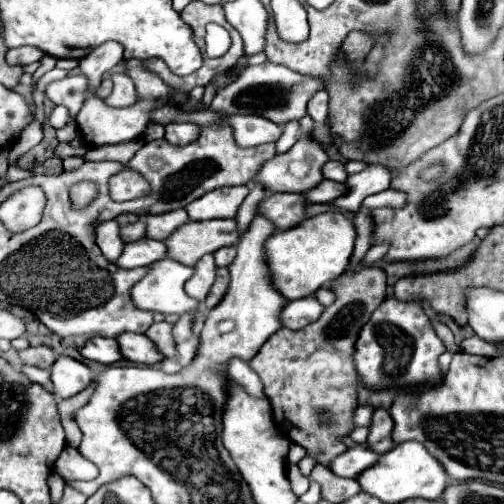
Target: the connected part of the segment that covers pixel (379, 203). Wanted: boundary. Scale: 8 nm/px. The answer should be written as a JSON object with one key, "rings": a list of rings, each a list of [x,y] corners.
{"rings":[[[386,189],[380,195],[370,195],[368,199],[362,201],[364,209],[376,209],[376,207],[404,207],[406,205],[406,195],[396,191],[396,189]]]}

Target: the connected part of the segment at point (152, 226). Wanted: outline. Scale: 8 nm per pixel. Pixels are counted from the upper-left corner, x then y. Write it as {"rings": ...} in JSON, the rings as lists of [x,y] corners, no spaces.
{"rings":[[[176,209],[176,211],[168,211],[168,213],[160,213],[160,215],[146,215],[146,235],[150,239],[166,239],[176,227],[184,225],[188,221],[188,215],[184,213],[184,209]]]}

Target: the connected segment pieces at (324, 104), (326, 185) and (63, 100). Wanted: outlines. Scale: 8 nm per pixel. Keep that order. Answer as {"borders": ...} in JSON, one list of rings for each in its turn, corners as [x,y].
{"borders":[[[[316,91],[312,95],[312,99],[308,101],[308,115],[318,123],[322,125],[328,117],[328,93],[326,91]]],[[[322,179],[314,189],[308,189],[304,193],[304,197],[308,201],[312,201],[312,203],[330,203],[330,201],[342,197],[344,193],[346,193],[346,185],[344,183]]],[[[84,75],[80,77],[66,77],[62,81],[52,81],[46,87],[46,95],[48,99],[52,99],[52,103],[56,105],[64,105],[70,111],[70,117],[74,117],[86,97],[86,85],[88,79]]]]}

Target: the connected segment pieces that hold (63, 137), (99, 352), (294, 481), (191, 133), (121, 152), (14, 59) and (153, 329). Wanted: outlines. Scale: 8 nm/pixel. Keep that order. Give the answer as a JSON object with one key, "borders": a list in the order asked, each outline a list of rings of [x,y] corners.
{"borders":[[[[70,119],[70,123],[68,123],[66,127],[60,127],[60,129],[56,129],[56,135],[58,135],[58,141],[60,141],[60,143],[66,143],[66,141],[70,141],[70,139],[78,137],[76,121],[74,121],[74,119]]],[[[92,337],[86,341],[86,345],[80,349],[80,355],[104,365],[110,365],[118,359],[122,359],[120,351],[118,351],[118,343],[114,339],[106,339],[106,337]]],[[[290,463],[290,465],[288,465],[288,479],[290,479],[292,491],[294,491],[298,497],[300,497],[300,495],[304,495],[304,493],[308,491],[308,487],[310,487],[310,479],[308,479],[308,477],[304,477],[304,475],[300,473],[298,465],[294,465],[294,463]]],[[[168,123],[164,137],[172,145],[186,145],[198,137],[198,125],[194,125],[194,123]]],[[[134,139],[134,141],[123,142],[115,145],[103,145],[89,149],[84,155],[86,161],[118,161],[126,163],[128,159],[134,157],[134,153],[145,144],[143,139]]],[[[20,47],[20,49],[10,49],[6,53],[6,63],[8,65],[28,65],[28,63],[36,63],[44,53],[40,53],[40,49],[32,49],[32,47]]],[[[162,321],[162,323],[152,323],[150,329],[146,331],[146,337],[156,345],[156,349],[158,349],[164,357],[172,359],[172,357],[176,355],[176,351],[174,351],[174,341],[172,341],[172,325],[170,325],[170,323],[166,323],[166,321]]]]}

